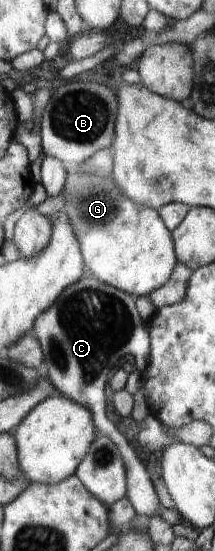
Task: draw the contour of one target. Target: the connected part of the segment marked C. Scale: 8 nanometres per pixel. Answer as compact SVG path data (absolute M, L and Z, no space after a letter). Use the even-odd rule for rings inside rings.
M92 275L89 278L83 277L73 286L67 287L50 310L39 315L32 333L36 335L45 353L47 378L55 392L89 409L95 419L97 432L101 431L103 435L110 437L119 447L127 466L127 499L137 515L147 520L155 515L161 516L161 519L172 526L180 523L176 509L165 508L159 502L147 469L135 454L133 446L105 415L107 375L119 363L119 359L133 355L135 367L141 373L150 363L148 328L137 312L135 298L126 291L104 284Z

